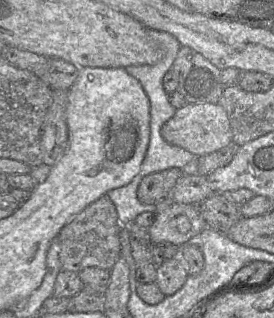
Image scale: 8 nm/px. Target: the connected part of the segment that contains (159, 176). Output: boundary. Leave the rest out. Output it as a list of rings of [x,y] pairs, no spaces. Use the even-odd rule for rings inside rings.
[[[170,168],[145,176],[137,189],[138,199],[145,204],[170,201],[169,195],[183,175],[182,169]]]

